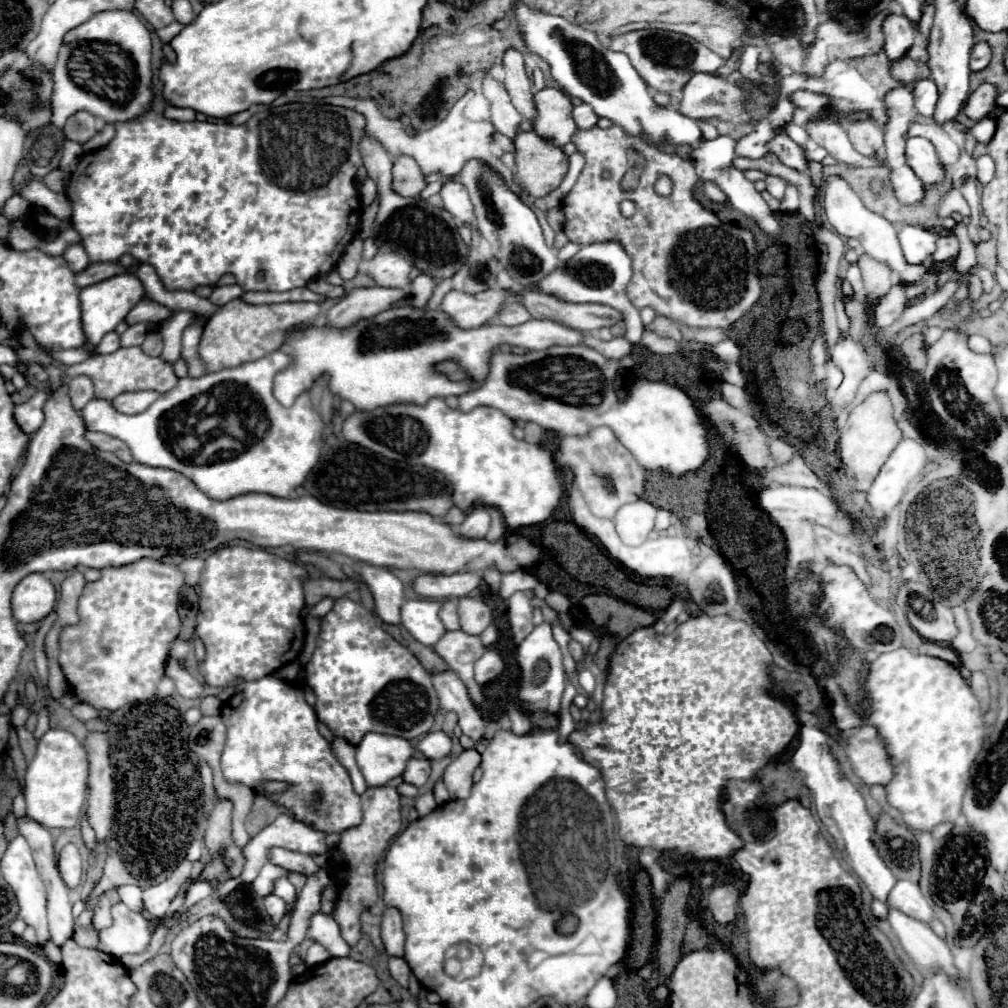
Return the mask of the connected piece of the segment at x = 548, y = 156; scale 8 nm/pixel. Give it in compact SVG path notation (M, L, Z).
M518 132L512 144L516 150L514 182L534 198L556 190L568 170L568 158L562 148L550 148L534 132Z

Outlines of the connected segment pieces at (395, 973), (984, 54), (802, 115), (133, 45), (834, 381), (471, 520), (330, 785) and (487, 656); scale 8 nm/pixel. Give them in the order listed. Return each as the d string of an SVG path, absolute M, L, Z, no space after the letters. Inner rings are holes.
M390 958L390 962L388 962L388 970L390 970L392 978L394 978L402 988L406 988L406 990L408 990L410 968L406 966L406 962L404 962L404 960L398 960L398 958Z
M978 42L970 54L970 68L984 70L988 66L988 62L990 62L990 46L986 42Z
M796 90L788 96L788 100L794 104L792 120L800 126L804 126L808 120L814 120L814 118L822 116L822 106L826 106L830 102L828 96L808 92L808 90Z
M104 10L64 36L58 64L52 72L52 124L64 128L70 114L88 110L104 122L134 120L150 108L152 42L148 28L130 10Z
M828 360L824 368L826 368L826 376L824 376L826 388L838 388L838 384L842 382L842 372L838 370L838 366L832 360Z
M474 508L466 520L454 528L454 532L462 538L484 538L490 528L490 514L486 508Z
M270 674L270 676L264 676L264 678L260 678L260 680L254 680L254 682L240 682L240 684L238 684L238 692L228 700L228 704L226 704L226 712L222 712L222 720L224 720L224 724L226 724L226 732L228 732L228 736L226 736L226 748L224 748L222 758L220 758L220 768L222 768L222 774L224 774L224 780L226 780L226 782L230 782L230 784L246 784L246 786L250 786L256 794L266 796L272 804L278 804L278 806L288 808L288 810L292 812L294 820L304 822L304 824L308 824L310 828L314 828L314 830L318 830L318 832L324 832L324 834L342 834L344 830L354 828L354 826L358 826L358 824L362 822L360 796L354 792L346 768L336 760L336 756L332 754L330 744L328 744L326 738L318 732L316 712L314 712L314 708L304 700L304 692L302 692L302 688L300 688L298 684L280 680L280 678L272 676L272 674ZM264 782L286 782L288 788L286 788L284 792L266 792L266 790L262 788Z
M488 648L474 664L474 680L484 686L486 682L494 680L496 676L500 676L504 670L504 662L500 658L500 654L494 648Z

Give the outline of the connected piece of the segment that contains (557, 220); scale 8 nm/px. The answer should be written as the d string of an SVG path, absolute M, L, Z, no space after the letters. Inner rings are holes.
M550 208L548 212L546 212L546 218L548 218L548 222L550 222L550 226L558 232L558 230L562 230L562 224L564 224L564 214L562 214L562 210L560 208Z

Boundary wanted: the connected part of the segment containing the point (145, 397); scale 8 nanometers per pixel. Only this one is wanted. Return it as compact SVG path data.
M130 392L120 394L112 400L112 406L122 414L138 414L144 412L160 394L158 392Z

